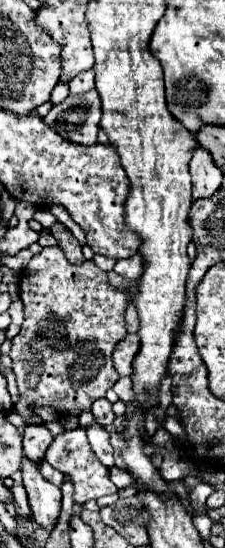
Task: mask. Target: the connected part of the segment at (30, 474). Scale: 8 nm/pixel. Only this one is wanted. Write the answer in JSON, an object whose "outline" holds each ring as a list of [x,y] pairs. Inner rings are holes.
{"outline":[[[23,459],[23,485],[27,489],[29,505],[33,519],[47,531],[53,531],[53,527],[59,521],[61,513],[61,491],[59,487],[53,487],[49,481],[37,473],[37,465]]]}

